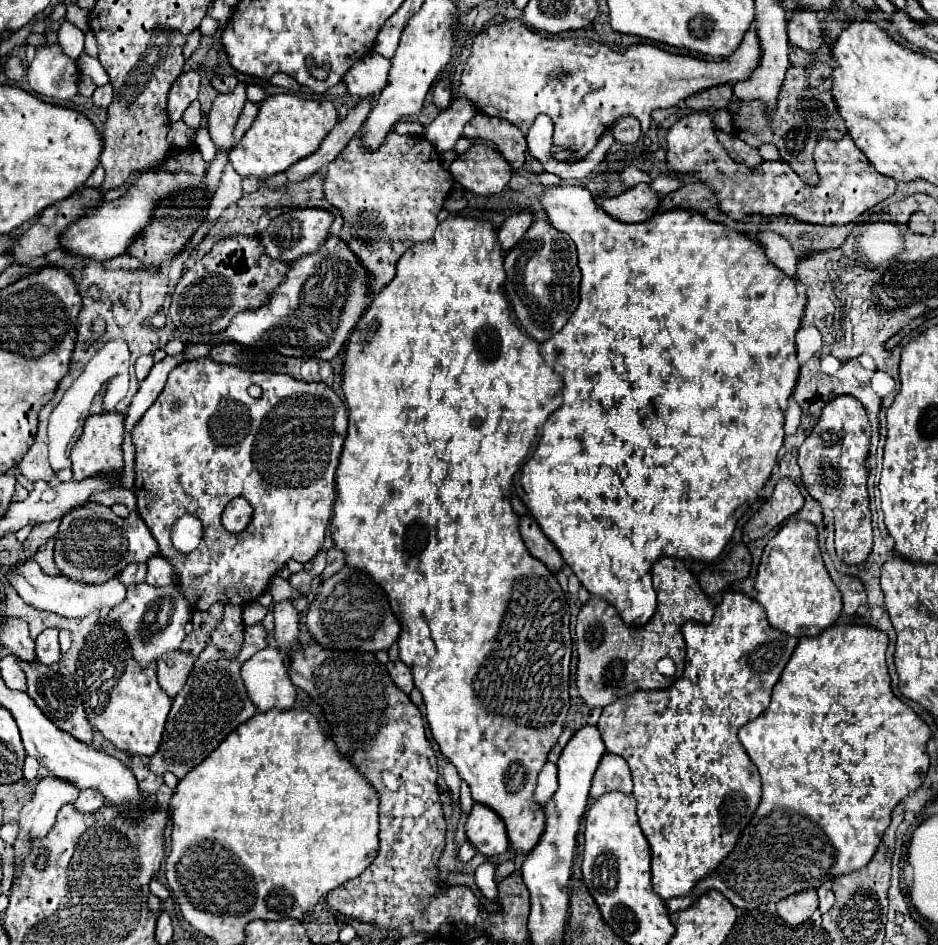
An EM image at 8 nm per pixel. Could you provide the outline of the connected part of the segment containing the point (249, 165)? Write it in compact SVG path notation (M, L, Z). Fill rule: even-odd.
M290 93L272 95L260 103L252 127L228 153L228 161L242 177L270 177L282 173L300 159L312 155L336 123L338 113L330 101L308 101Z

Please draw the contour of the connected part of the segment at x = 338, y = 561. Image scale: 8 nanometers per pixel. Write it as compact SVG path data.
M330 547L328 549L328 563L326 563L326 569L320 575L320 579L328 579L336 571L340 571L340 567L344 567L344 563L346 563L344 561L344 551L340 551L338 547Z

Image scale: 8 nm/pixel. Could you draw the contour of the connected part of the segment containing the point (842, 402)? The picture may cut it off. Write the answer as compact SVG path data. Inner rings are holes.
M852 395L832 399L822 409L818 423L798 449L798 465L802 483L808 493L822 505L834 511L836 523L836 553L848 563L862 563L872 551L872 517L866 491L866 455L870 447L870 423L866 411Z

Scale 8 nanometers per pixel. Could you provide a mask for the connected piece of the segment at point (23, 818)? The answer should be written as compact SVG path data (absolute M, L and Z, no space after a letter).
M44 775L38 781L34 797L20 811L20 833L14 843L16 859L22 859L30 851L32 837L44 837L52 829L56 813L62 805L74 803L78 799L74 791L78 793L78 787L74 787L74 783L66 783L66 779Z

